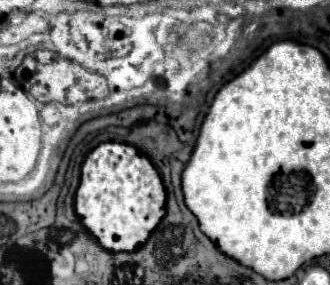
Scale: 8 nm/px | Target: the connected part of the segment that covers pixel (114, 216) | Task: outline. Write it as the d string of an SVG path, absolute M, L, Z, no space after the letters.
M104 142L96 146L82 164L74 210L84 228L110 252L138 250L164 216L166 192L152 162L130 144Z

